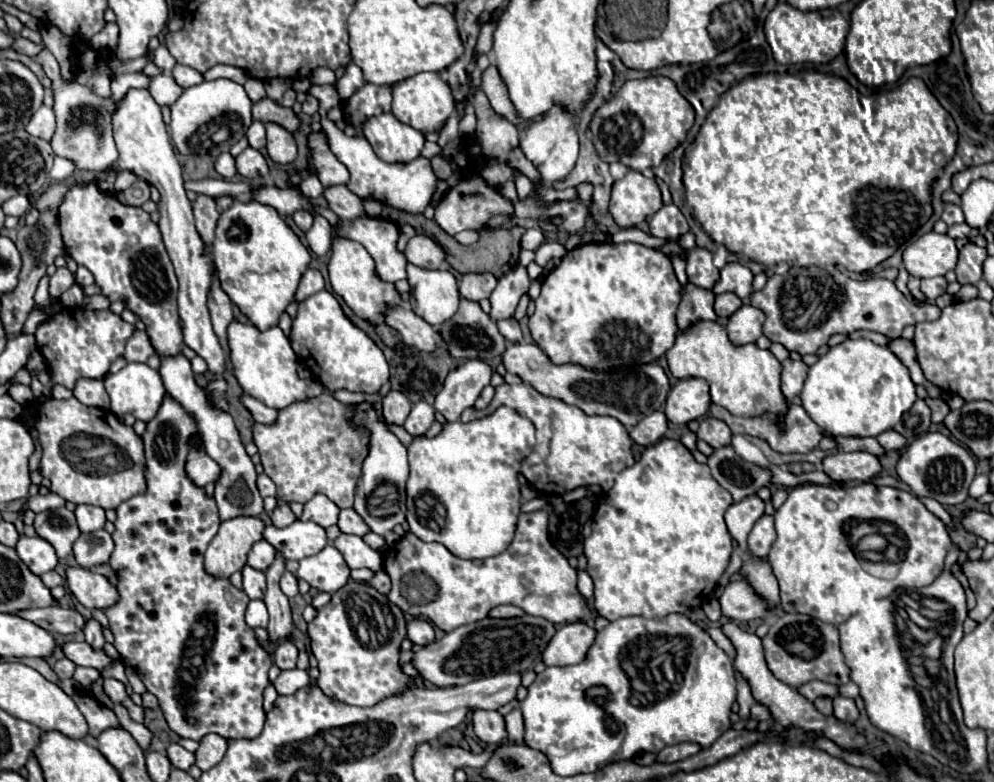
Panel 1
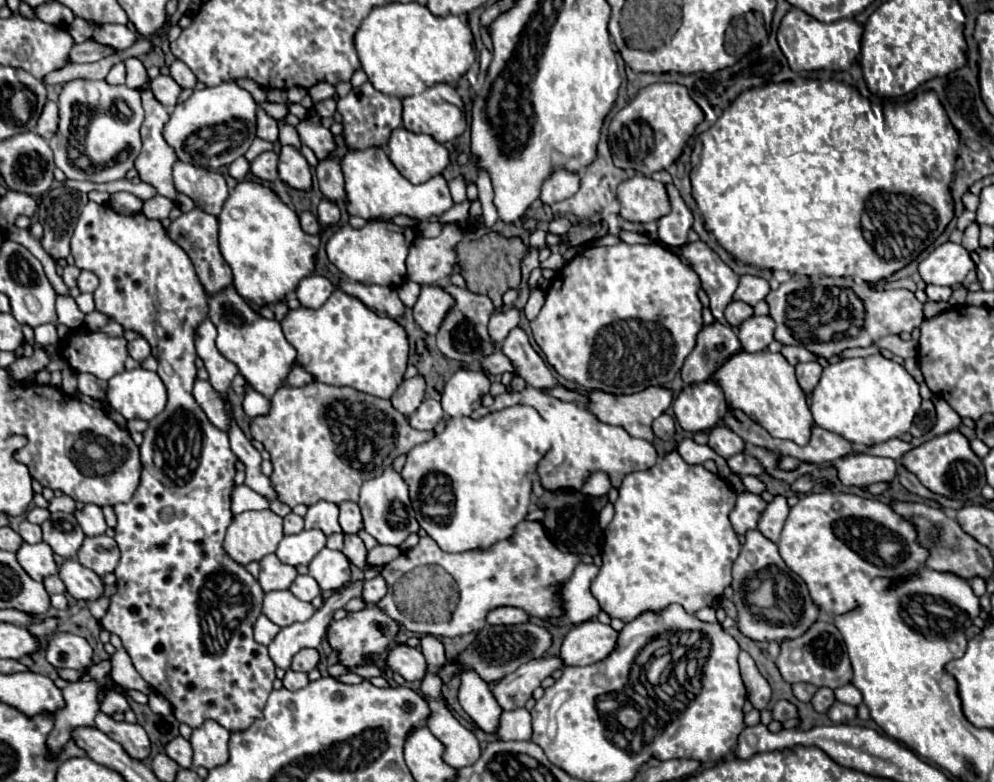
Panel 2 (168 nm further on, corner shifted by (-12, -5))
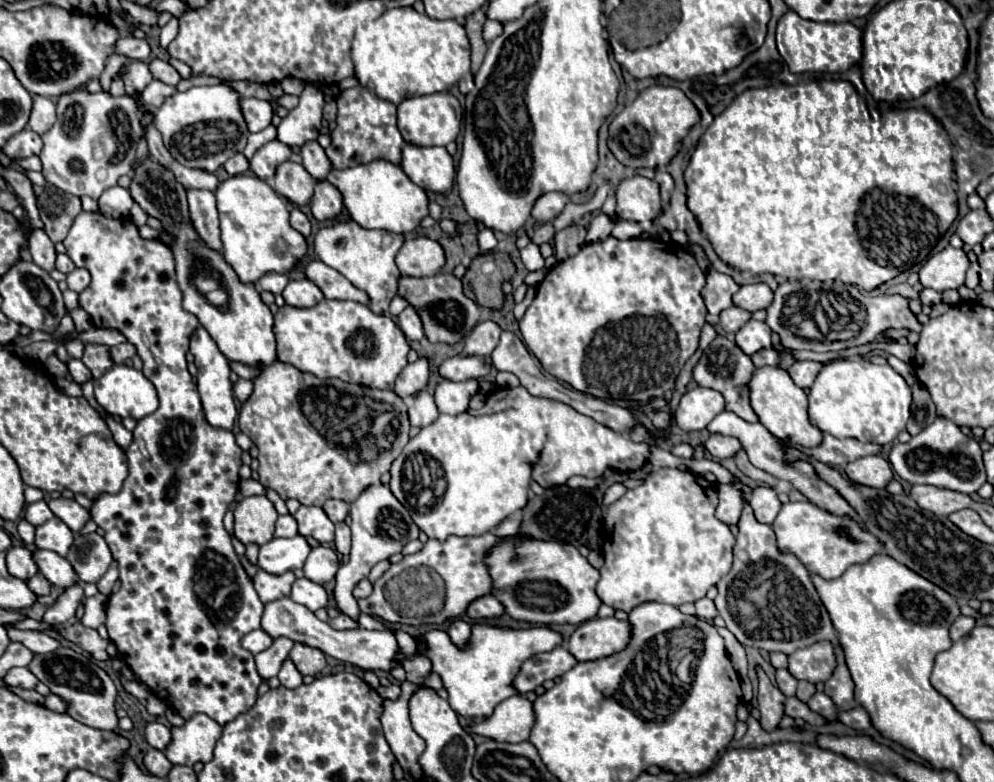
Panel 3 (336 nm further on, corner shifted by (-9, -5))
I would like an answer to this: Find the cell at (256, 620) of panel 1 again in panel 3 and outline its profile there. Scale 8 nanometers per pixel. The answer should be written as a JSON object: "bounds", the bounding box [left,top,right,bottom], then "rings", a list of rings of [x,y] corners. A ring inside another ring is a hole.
{"bounds":[242,629,272,655],"rings":[[[254,629],[252,633],[248,633],[244,639],[242,639],[242,645],[252,651],[254,655],[268,649],[272,645],[272,637],[268,637],[268,633],[264,633],[264,629]]]}

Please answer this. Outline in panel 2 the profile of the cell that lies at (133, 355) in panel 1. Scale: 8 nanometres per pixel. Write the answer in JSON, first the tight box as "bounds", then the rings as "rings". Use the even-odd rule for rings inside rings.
{"bounds":[127,337,151,361],"rings":[[[141,337],[129,341],[129,343],[127,343],[127,351],[129,351],[129,355],[131,355],[133,359],[137,359],[137,361],[143,361],[145,357],[151,355],[151,347],[149,347],[147,341],[143,341]]]}

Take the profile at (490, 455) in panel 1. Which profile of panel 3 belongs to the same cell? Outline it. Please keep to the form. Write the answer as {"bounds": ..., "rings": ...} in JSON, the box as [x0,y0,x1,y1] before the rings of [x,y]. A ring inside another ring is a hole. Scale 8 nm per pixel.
{"bounds":[390,405,552,541],"rings":[[[522,405],[478,417],[470,413],[440,415],[432,425],[424,427],[414,439],[408,441],[400,457],[392,463],[390,489],[408,509],[414,523],[428,535],[428,539],[446,541],[450,535],[484,535],[496,529],[510,513],[524,509],[528,501],[532,465],[538,461],[544,439],[552,431],[548,420],[543,421],[536,413],[546,411],[540,411],[538,405]]]}

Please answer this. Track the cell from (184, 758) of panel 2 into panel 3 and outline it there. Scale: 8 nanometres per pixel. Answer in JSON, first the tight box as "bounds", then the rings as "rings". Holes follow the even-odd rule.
{"bounds":[146,723,172,751],"rings":[[[148,723],[148,727],[146,727],[146,741],[154,749],[164,751],[172,743],[172,733],[170,733],[168,727],[164,727],[160,723]]]}

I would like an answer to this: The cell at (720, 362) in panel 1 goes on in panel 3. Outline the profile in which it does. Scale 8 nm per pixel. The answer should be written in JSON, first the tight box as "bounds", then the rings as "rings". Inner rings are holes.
{"bounds":[750,367,822,447],"rings":[[[758,367],[752,373],[750,389],[750,405],[758,415],[758,421],[778,439],[786,439],[790,443],[798,443],[802,447],[816,447],[822,441],[822,431],[808,421],[808,401],[806,393],[792,381],[788,371],[782,367]]]}

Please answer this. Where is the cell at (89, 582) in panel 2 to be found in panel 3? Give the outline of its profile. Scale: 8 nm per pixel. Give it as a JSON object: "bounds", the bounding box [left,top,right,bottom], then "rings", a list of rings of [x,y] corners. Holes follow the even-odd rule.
{"bounds":[34,549,76,589],"rings":[[[38,549],[34,551],[34,561],[40,569],[40,573],[56,587],[68,589],[68,585],[76,585],[76,571],[68,563],[66,557],[60,557],[58,553]]]}

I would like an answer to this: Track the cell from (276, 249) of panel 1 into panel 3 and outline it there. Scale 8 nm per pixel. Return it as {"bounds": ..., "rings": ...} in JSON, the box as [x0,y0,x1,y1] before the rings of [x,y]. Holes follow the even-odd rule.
{"bounds":[216,175,308,283],"rings":[[[252,175],[230,177],[218,185],[216,203],[224,243],[222,257],[232,265],[240,281],[256,283],[266,273],[286,275],[298,269],[308,251],[306,237],[292,229],[286,199],[282,199],[264,179]]]}

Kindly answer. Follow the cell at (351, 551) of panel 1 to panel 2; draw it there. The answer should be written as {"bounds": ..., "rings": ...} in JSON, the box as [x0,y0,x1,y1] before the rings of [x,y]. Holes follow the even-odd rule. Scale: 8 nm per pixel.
{"bounds":[343,535,367,569],"rings":[[[345,535],[343,553],[345,553],[345,557],[347,557],[351,563],[355,563],[359,569],[367,569],[367,561],[365,561],[367,549],[365,549],[363,541],[361,541],[357,535]]]}

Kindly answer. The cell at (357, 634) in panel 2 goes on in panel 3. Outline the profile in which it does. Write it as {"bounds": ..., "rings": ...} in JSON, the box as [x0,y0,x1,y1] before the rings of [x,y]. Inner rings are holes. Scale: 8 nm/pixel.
{"bounds":[330,613,358,629],"rings":[[[342,613],[336,619],[330,619],[330,625],[334,629],[356,629],[358,627],[358,623],[354,619],[350,619],[348,615],[342,615]]]}

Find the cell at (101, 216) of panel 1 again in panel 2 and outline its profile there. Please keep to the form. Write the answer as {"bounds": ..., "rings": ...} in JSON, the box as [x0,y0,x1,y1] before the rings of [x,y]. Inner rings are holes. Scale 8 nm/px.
{"bounds":[71,201,275,731],"rings":[[[89,201],[85,205],[85,209],[79,215],[79,221],[75,225],[75,233],[71,237],[71,255],[75,257],[75,265],[87,271],[93,271],[99,277],[99,287],[95,289],[93,297],[95,297],[95,309],[109,315],[113,321],[117,321],[125,331],[135,331],[139,333],[143,339],[147,339],[147,343],[151,345],[151,355],[157,359],[159,367],[157,367],[157,375],[161,377],[161,381],[167,387],[167,407],[149,421],[149,427],[143,433],[143,443],[139,445],[139,455],[141,455],[141,481],[137,491],[133,493],[131,501],[127,503],[119,503],[113,507],[115,515],[117,515],[117,527],[115,527],[115,541],[119,545],[121,551],[121,561],[115,569],[117,575],[117,591],[111,597],[111,605],[107,609],[107,615],[103,617],[103,627],[109,633],[117,633],[123,641],[125,651],[129,653],[133,667],[137,669],[137,673],[151,685],[153,691],[161,693],[171,705],[173,705],[173,713],[181,723],[187,723],[189,727],[199,727],[203,721],[213,719],[219,725],[223,725],[229,731],[235,729],[247,729],[247,725],[251,725],[251,721],[255,721],[259,717],[259,713],[263,711],[263,705],[267,703],[267,697],[273,689],[273,679],[275,679],[275,665],[269,659],[267,647],[259,645],[253,639],[253,625],[257,621],[257,617],[261,615],[261,605],[263,605],[263,589],[257,583],[257,579],[237,561],[233,561],[227,551],[223,549],[223,539],[225,539],[225,531],[233,521],[233,513],[231,513],[231,489],[233,489],[233,477],[235,477],[235,463],[237,457],[229,447],[227,441],[227,433],[217,429],[207,415],[203,413],[203,409],[199,407],[199,403],[195,401],[191,389],[193,383],[197,379],[197,369],[195,369],[195,327],[199,327],[205,317],[207,317],[207,299],[205,299],[205,289],[191,265],[191,259],[187,257],[187,253],[183,253],[183,249],[179,249],[179,245],[175,245],[169,237],[167,231],[161,227],[159,221],[151,221],[147,219],[143,213],[137,215],[119,215],[115,213],[107,203],[97,205],[93,201]],[[239,595],[249,595],[249,601],[245,603],[243,597]]]}

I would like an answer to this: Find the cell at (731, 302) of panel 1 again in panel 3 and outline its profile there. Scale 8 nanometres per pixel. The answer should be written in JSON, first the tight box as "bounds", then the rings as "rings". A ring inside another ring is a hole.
{"bounds":[720,305,752,333],"rings":[[[732,305],[732,307],[728,307],[728,309],[724,309],[724,311],[720,313],[720,327],[722,327],[726,333],[736,333],[750,317],[752,317],[750,311]]]}

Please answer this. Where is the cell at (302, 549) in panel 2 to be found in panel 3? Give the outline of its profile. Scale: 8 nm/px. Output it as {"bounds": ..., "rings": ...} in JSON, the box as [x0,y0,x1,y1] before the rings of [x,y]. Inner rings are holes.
{"bounds":[258,535,310,575],"rings":[[[302,535],[290,539],[272,539],[260,547],[258,567],[262,567],[268,573],[280,575],[302,567],[308,553],[310,553],[310,545]]]}

